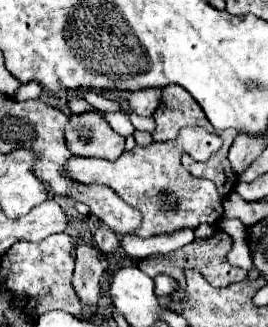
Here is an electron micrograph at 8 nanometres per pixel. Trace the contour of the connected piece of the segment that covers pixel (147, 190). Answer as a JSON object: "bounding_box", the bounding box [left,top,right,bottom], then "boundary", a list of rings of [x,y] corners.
{"bounding_box":[66,136,224,238],"boundary":[[[178,136],[168,142],[152,142],[146,148],[136,146],[130,152],[124,152],[116,162],[100,160],[100,158],[82,158],[76,156],[66,166],[66,176],[84,184],[104,184],[112,188],[126,204],[134,206],[142,214],[142,224],[136,230],[136,236],[150,238],[158,234],[174,234],[184,228],[196,228],[200,224],[216,226],[224,216],[222,198],[216,186],[208,180],[192,176],[182,164],[180,158],[184,154],[188,142]]]}

